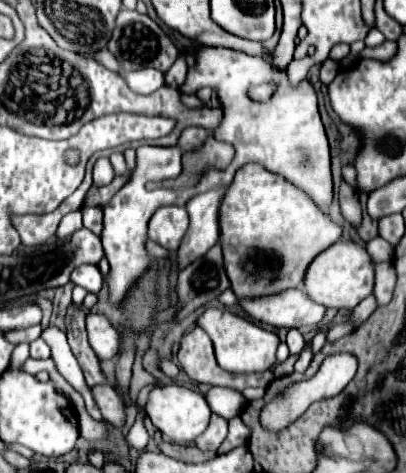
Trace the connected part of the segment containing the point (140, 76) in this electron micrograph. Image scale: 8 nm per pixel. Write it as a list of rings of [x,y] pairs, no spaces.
[[[153,68],[133,70],[133,72],[125,74],[125,80],[127,80],[129,88],[135,90],[137,94],[151,94],[163,86],[163,72],[153,70]]]

